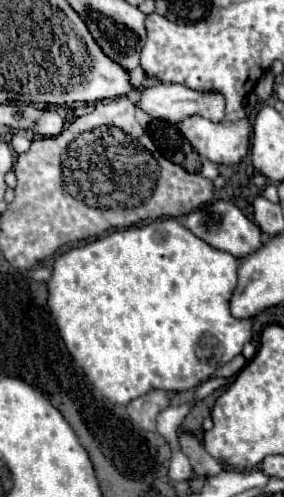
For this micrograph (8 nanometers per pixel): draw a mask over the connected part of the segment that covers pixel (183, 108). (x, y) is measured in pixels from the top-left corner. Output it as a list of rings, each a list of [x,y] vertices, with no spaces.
[[[154,83],[140,91],[138,107],[156,119],[180,123],[182,117],[202,115],[212,121],[222,121],[224,101],[218,93],[198,93],[184,85]]]

